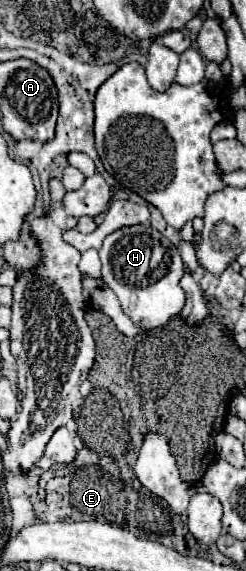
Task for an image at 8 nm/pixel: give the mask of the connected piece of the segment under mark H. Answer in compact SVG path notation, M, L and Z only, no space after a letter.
M137 224L111 232L99 248L99 258L103 264L101 278L117 294L123 312L143 330L153 330L167 324L181 312L185 304L185 292L179 288L179 280L183 276L183 260L175 244L163 244L161 240L163 238L159 230L151 228L149 224Z

